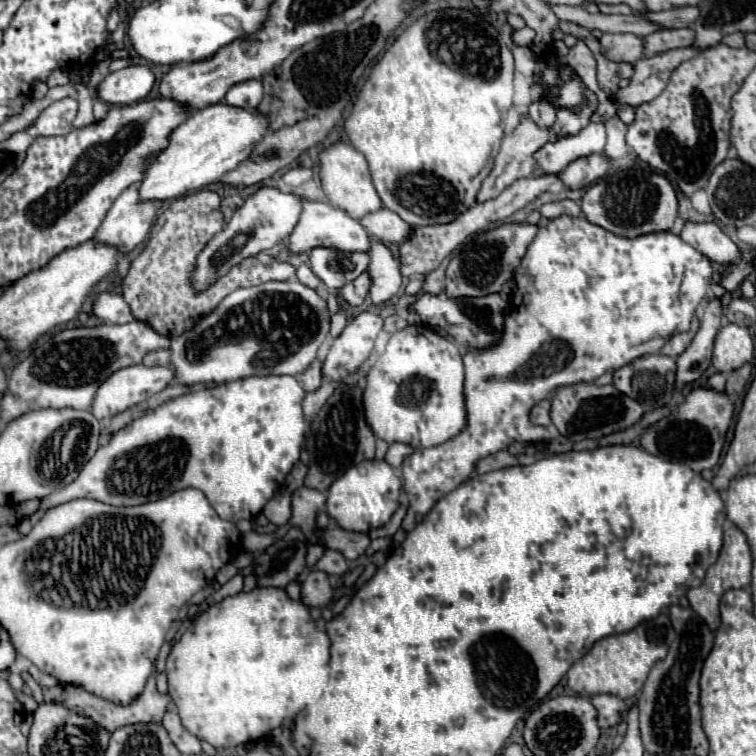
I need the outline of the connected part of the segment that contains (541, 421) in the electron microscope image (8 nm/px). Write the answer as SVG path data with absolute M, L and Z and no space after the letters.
M541 401L533 407L531 411L531 421L535 425L543 425L543 427L549 427L551 425L551 417L549 417L549 411L551 411L551 401Z

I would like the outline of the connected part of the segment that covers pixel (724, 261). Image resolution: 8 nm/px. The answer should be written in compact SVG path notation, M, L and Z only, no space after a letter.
M685 223L681 239L719 265L733 265L743 251L715 223Z

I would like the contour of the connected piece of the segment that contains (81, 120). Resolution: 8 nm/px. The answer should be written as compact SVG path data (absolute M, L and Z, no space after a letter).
M79 99L79 113L77 113L77 117L75 117L73 125L75 125L75 127L85 127L85 125L87 125L87 123L91 123L91 121L93 121L93 113L91 113L91 101L83 103L83 101Z

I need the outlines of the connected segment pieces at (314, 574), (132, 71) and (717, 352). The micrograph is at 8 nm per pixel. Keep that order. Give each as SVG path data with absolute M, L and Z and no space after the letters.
M309 571L301 581L301 601L307 607L325 607L333 597L329 577L323 571Z
M129 65L109 73L97 87L97 97L109 105L129 105L145 99L155 83L147 65Z
M725 325L715 337L713 367L719 373L731 373L753 359L753 337L749 329L739 325Z

